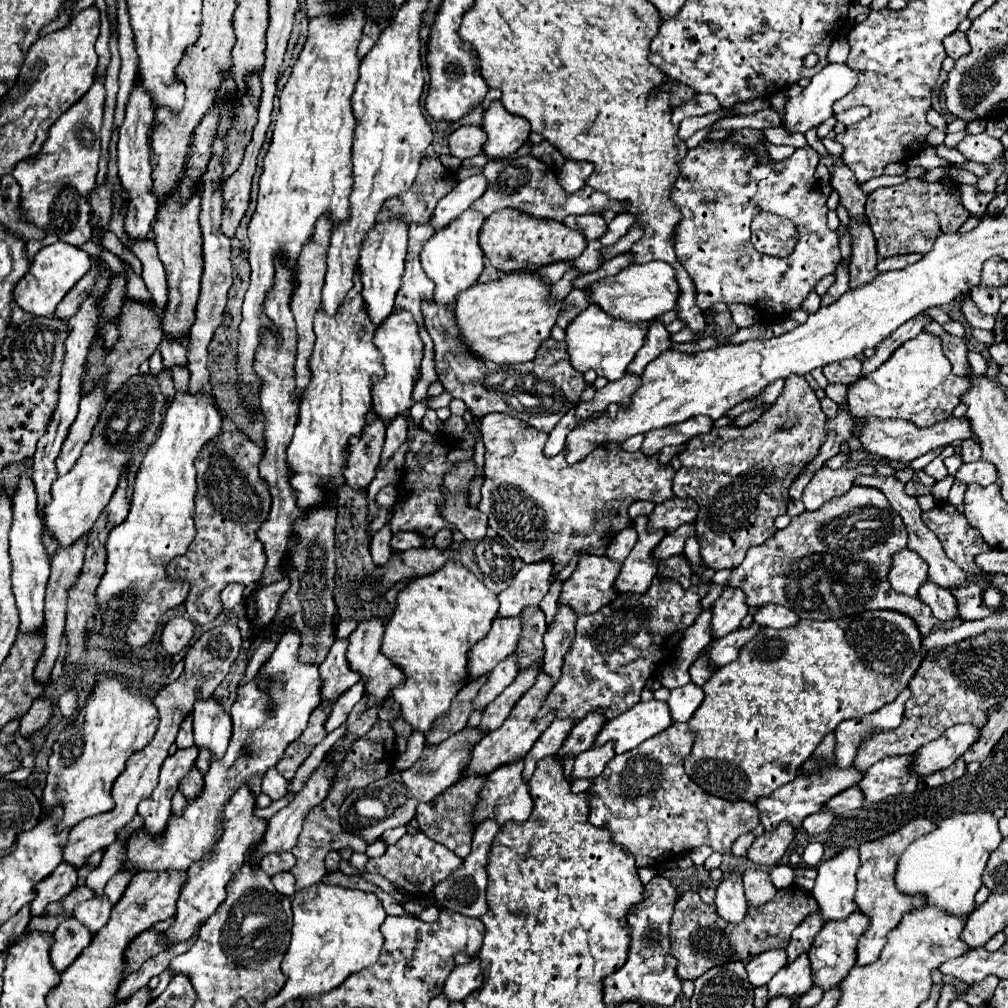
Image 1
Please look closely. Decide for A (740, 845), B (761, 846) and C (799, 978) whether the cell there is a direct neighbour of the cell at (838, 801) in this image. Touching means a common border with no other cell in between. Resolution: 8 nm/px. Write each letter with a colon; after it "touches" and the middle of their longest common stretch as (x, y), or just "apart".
A: apart
B: apart
C: apart

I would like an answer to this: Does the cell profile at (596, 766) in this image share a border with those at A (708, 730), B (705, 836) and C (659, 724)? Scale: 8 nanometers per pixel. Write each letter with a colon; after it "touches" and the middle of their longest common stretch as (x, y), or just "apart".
A: apart
B: touches (604, 768)
C: touches (607, 742)

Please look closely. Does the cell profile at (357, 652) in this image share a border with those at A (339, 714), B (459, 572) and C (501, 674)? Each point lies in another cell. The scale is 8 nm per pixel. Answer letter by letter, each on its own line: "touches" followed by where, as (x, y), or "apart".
A: touches (362, 687)
B: touches (390, 661)
C: apart

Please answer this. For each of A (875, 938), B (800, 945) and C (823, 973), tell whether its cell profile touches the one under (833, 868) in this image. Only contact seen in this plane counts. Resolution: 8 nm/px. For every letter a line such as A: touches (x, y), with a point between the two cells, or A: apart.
A: touches (856, 880)
B: touches (821, 915)
C: touches (842, 919)

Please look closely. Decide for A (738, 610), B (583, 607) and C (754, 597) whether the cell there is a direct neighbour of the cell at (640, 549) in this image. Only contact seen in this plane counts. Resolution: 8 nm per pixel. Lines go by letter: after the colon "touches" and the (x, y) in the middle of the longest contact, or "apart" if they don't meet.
A: apart
B: touches (615, 580)
C: apart

